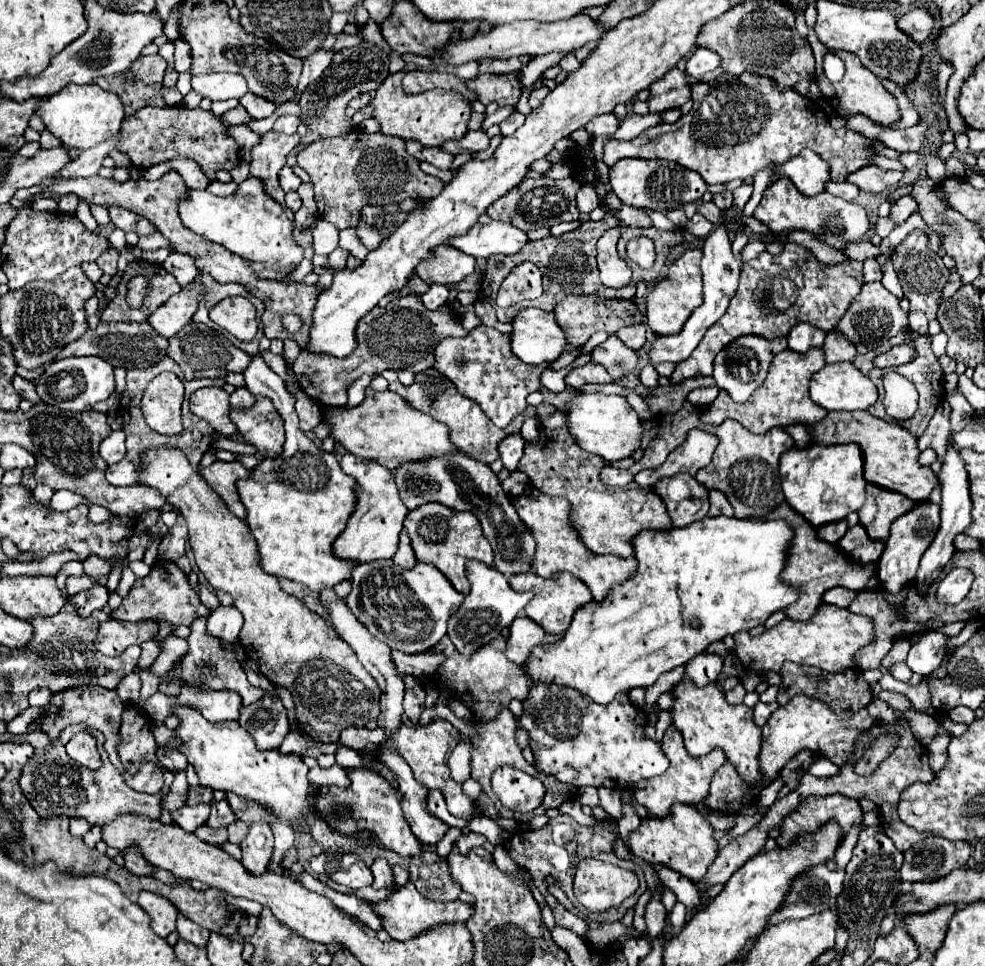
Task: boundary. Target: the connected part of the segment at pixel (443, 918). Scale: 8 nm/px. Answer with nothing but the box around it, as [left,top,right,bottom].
[374,883,474,941]

